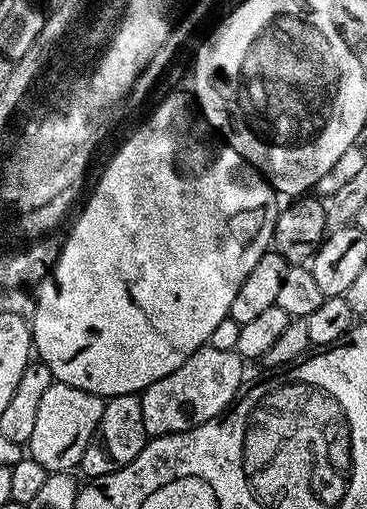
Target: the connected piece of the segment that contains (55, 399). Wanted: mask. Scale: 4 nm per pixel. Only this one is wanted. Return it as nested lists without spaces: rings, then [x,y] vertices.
[[[55,381],[48,387],[48,392],[43,395],[40,402],[32,439],[28,443],[28,456],[36,463],[40,463],[40,467],[44,467],[47,474],[70,473],[74,469],[77,470],[82,464],[82,456],[88,443],[94,438],[94,432],[100,423],[100,415],[104,415],[105,406],[106,401],[103,398],[88,391],[80,391],[80,387],[68,387],[62,381]]]

